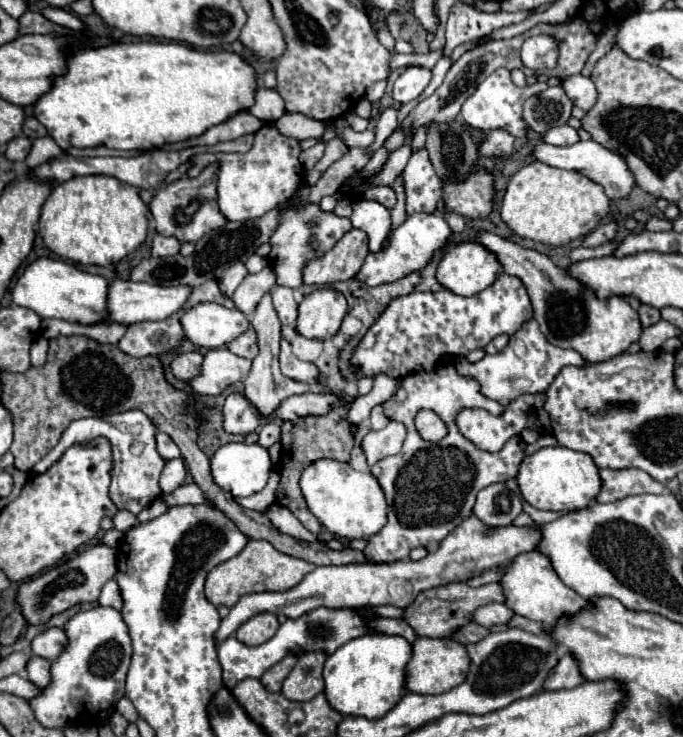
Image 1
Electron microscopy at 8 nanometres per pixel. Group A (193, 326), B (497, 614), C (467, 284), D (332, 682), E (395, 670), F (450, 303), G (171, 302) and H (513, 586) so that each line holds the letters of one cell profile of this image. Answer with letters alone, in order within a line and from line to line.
A
B
C
D E
F
G
H

